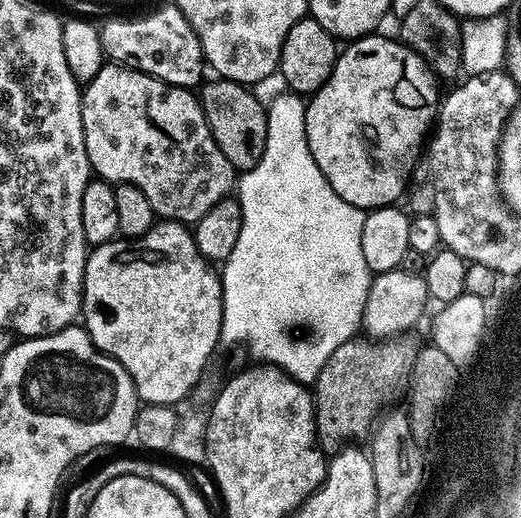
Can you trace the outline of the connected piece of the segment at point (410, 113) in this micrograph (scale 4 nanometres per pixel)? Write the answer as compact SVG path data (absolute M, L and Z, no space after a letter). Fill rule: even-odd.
M380 35L351 41L345 47L348 49L337 55L328 81L311 93L304 110L306 138L318 170L322 170L326 182L330 182L342 202L365 210L395 205L396 199L405 195L442 103L442 91L436 85L438 76L428 60L399 39Z

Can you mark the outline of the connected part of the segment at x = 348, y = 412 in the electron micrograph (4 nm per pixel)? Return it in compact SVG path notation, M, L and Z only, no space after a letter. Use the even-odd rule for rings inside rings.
M353 338L342 342L334 354L322 366L314 385L314 407L316 409L316 438L321 449L333 450L343 449L345 446L355 445L358 441L369 439L373 431L372 423L380 416L380 411L387 404L392 404L401 398L406 385L410 380L412 364L416 360L417 349L403 348L396 338Z

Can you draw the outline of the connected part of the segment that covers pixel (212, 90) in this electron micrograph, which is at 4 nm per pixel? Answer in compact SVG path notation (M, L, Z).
M223 78L210 80L199 89L198 99L204 108L204 117L212 131L214 142L218 150L222 150L226 162L230 162L230 166L237 173L254 170L254 166L262 162L262 150L266 150L268 113L265 105L260 105L260 100L252 93L255 91L251 87Z

